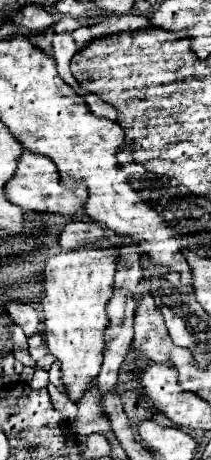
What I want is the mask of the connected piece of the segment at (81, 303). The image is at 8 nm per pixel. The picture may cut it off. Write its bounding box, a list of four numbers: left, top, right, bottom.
[44,246,120,402]

